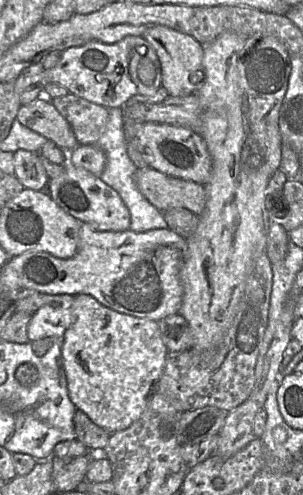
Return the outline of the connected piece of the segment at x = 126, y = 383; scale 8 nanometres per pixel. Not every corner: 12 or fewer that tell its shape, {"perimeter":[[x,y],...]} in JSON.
{"perimeter":[[74,297],[69,396],[110,434],[138,420],[169,351],[157,322]]}

